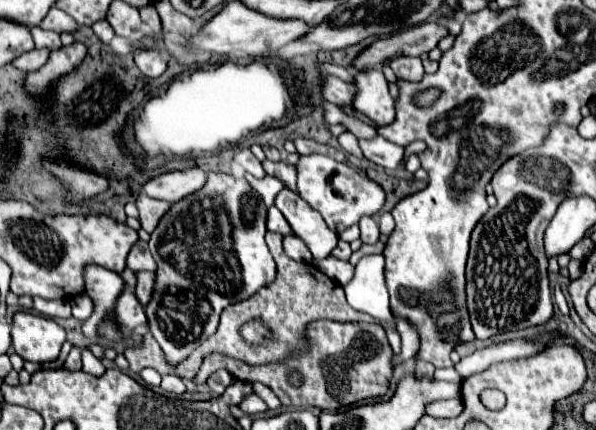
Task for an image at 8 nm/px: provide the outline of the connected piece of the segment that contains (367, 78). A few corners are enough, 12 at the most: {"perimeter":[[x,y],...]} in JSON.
{"perimeter":[[381,68],[359,72],[353,106],[379,126],[395,108]]}

